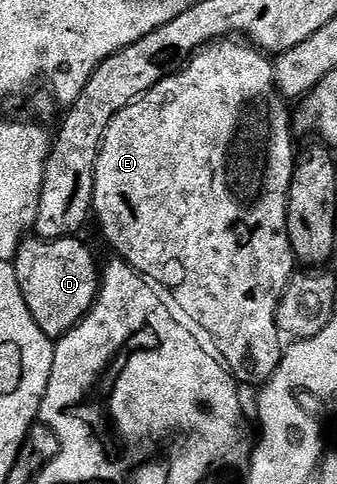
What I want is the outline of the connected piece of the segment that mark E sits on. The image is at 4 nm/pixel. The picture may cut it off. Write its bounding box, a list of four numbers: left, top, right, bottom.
[92,38,296,386]

